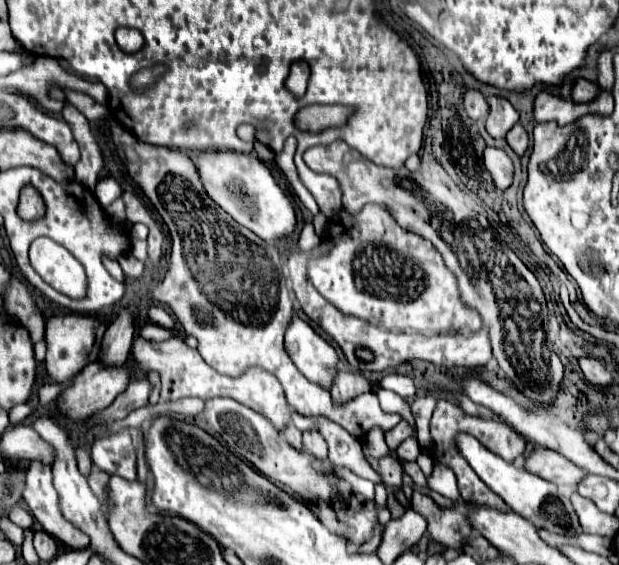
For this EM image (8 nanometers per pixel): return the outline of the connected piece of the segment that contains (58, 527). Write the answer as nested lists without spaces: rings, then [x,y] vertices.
[[[31,461],[27,471],[27,487],[23,493],[23,501],[27,503],[29,513],[49,535],[53,535],[71,549],[89,547],[89,537],[81,533],[75,525],[65,521],[59,511],[59,495],[55,493],[49,465]]]

